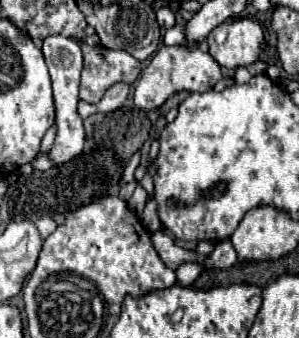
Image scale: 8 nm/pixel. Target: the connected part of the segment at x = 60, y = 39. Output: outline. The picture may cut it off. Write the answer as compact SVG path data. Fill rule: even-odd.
M48 36L44 38L42 52L44 52L50 78L52 78L54 102L56 102L56 124L58 124L58 132L56 132L54 146L50 150L50 158L54 164L64 164L64 162L70 162L74 156L78 156L84 146L84 126L82 126L82 118L76 112L78 84L80 84L80 72L82 72L82 50L78 42L66 36Z

